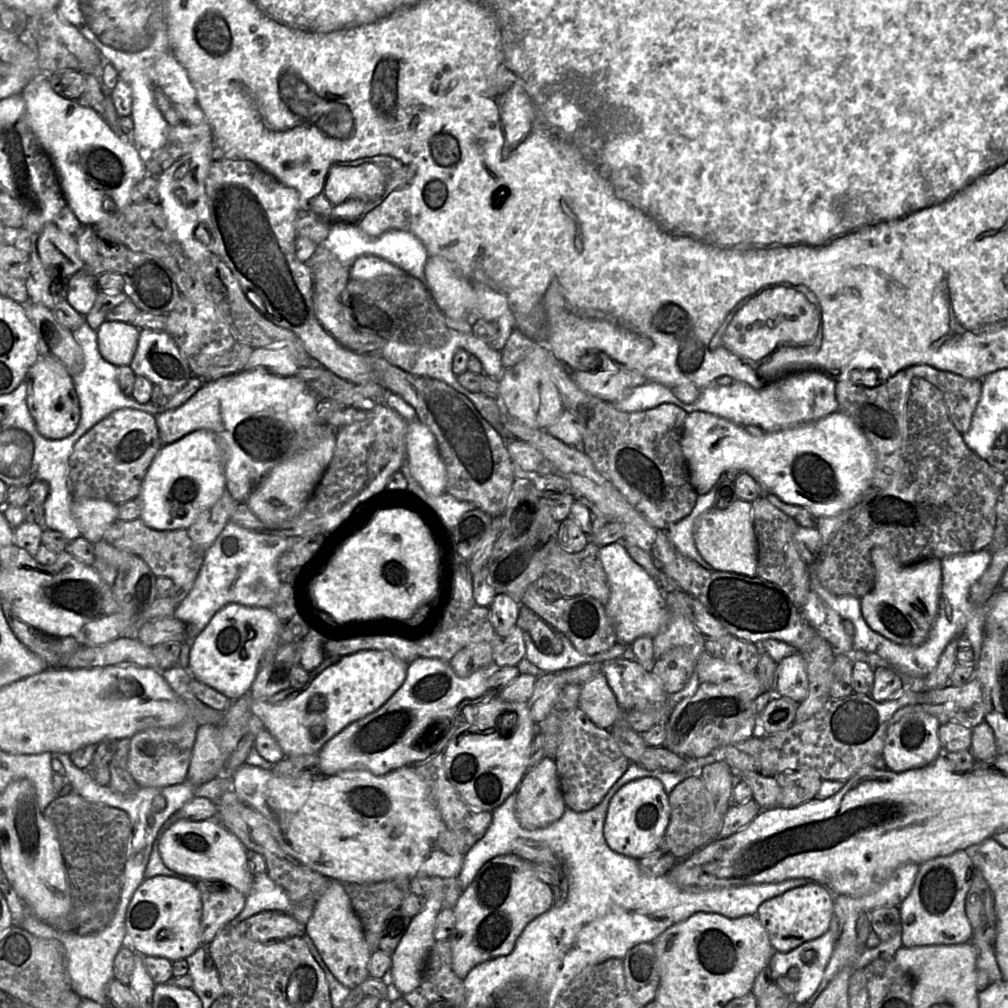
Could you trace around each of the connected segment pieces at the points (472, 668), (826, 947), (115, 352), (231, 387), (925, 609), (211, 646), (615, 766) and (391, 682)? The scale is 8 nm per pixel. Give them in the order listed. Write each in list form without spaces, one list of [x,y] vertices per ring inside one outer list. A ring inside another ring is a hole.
[[[481,641],[461,649],[451,659],[449,665],[459,677],[465,678],[493,663],[491,644]]]
[[[828,931],[789,952],[775,952],[770,963],[774,982],[778,977],[785,976],[791,967],[797,967],[800,971],[793,995],[795,1005],[807,1002],[815,993],[832,957],[834,947],[835,936]]]
[[[106,320],[97,330],[98,349],[113,365],[129,366],[136,352],[140,329],[133,324]]]
[[[242,370],[237,373],[221,377],[217,380],[206,382],[189,400],[178,408],[164,411],[161,414],[156,415],[156,424],[158,428],[158,435],[163,445],[171,444],[178,441],[185,435],[194,432],[196,430],[209,430],[215,434],[219,442],[219,446],[222,451],[222,465],[224,469],[226,479],[226,490],[230,493],[231,497],[237,503],[246,503],[248,497],[255,489],[261,479],[274,467],[279,461],[281,461],[287,454],[295,454],[301,451],[305,451],[311,447],[317,445],[333,427],[320,420],[317,414],[317,404],[319,397],[309,388],[309,386],[299,377],[293,376],[278,376],[268,372],[259,370]]]
[[[874,547],[871,559],[875,568],[875,584],[868,594],[860,598],[865,621],[874,631],[895,643],[921,645],[927,640],[939,612],[942,584],[940,560],[928,558],[912,565],[901,565],[883,547]]]
[[[228,604],[216,612],[193,641],[188,671],[203,684],[237,700],[250,691],[260,658],[272,643],[279,643],[278,620],[272,608]]]
[[[579,707],[571,710],[563,721],[562,741],[557,749],[554,761],[557,766],[557,774],[565,805],[576,812],[588,811],[597,806],[631,763],[622,753],[610,729],[598,727]]]
[[[365,650],[341,657],[327,657],[320,666],[309,672],[309,679],[302,688],[290,687],[264,700],[250,700],[250,710],[277,741],[285,757],[318,753],[348,725],[382,707],[404,683],[407,668],[407,663],[389,651]]]

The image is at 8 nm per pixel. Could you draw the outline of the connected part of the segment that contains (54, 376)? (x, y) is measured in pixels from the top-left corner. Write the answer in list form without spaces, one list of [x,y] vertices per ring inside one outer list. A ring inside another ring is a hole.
[[[40,356],[29,369],[25,381],[28,387],[28,409],[39,433],[48,439],[62,439],[70,436],[80,421],[80,404],[73,377],[68,368],[54,356]]]

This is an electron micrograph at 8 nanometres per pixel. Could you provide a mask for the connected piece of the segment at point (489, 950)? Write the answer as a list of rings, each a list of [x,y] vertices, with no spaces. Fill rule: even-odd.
[[[514,853],[486,862],[454,906],[455,926],[449,940],[455,974],[464,980],[476,965],[511,953],[525,926],[553,903],[552,888],[537,876],[531,862]]]

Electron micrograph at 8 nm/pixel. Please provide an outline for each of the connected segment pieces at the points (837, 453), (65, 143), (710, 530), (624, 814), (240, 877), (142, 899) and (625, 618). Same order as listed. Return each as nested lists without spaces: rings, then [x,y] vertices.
[[[694,411],[688,413],[685,419],[681,437],[681,448],[688,465],[690,482],[699,496],[708,492],[715,485],[722,473],[729,469],[735,469],[750,474],[759,483],[759,485],[767,490],[770,494],[775,494],[786,503],[807,508],[818,518],[835,516],[855,506],[869,489],[874,470],[874,454],[866,437],[848,416],[838,411],[831,413],[830,415],[819,420],[795,426],[786,430],[773,433],[764,432],[764,434],[760,437],[752,436],[747,432],[744,426],[736,424],[728,419],[703,411]]]
[[[48,77],[29,80],[21,95],[26,103],[26,122],[51,156],[66,201],[81,224],[92,226],[124,211],[132,203],[131,191],[134,184],[147,175],[151,176],[138,146],[117,136],[107,121],[90,106],[82,106],[77,100],[59,95]]]
[[[738,499],[727,509],[712,508],[702,514],[694,528],[695,545],[715,570],[757,576],[757,541],[753,525],[751,502]]]
[[[642,777],[626,783],[612,797],[603,834],[613,851],[639,859],[660,847],[669,823],[669,794],[662,782],[655,777]]]
[[[217,818],[176,820],[158,838],[158,849],[163,863],[177,873],[191,876],[197,881],[212,881],[222,887],[232,886],[244,895],[251,889],[254,875],[248,866],[248,851]]]
[[[158,875],[144,879],[135,891],[126,913],[127,942],[141,956],[166,958],[172,962],[186,959],[200,946],[202,898],[196,883]]]
[[[621,541],[600,546],[599,557],[610,589],[606,613],[614,625],[616,643],[631,645],[641,636],[656,636],[671,617],[671,610],[666,605],[664,593],[656,580],[635,563]]]

